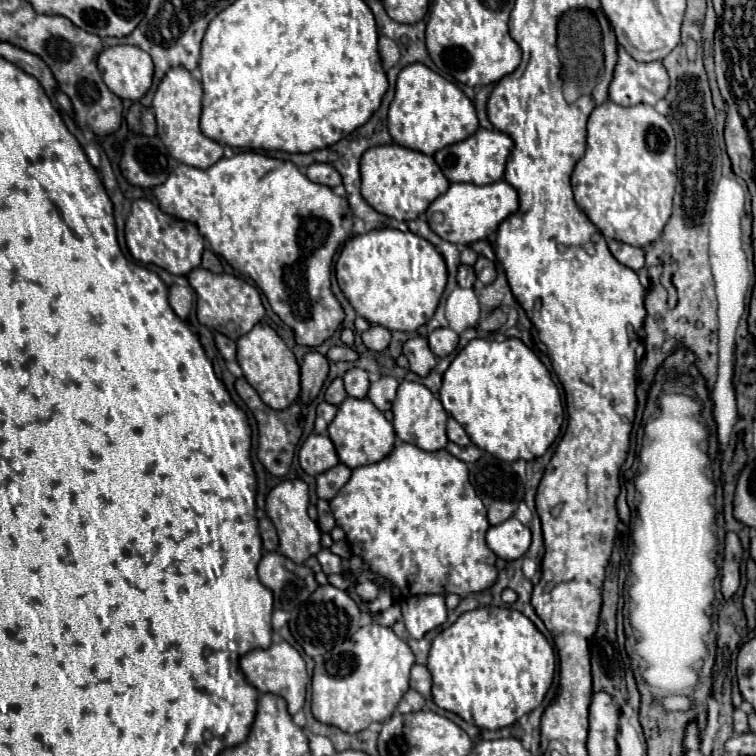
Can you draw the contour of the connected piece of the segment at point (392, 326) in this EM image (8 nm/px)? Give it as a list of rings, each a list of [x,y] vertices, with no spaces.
[[[374,229],[366,235],[352,237],[344,245],[336,261],[336,281],[342,293],[346,295],[346,299],[350,301],[350,305],[356,309],[356,313],[364,317],[368,323],[382,325],[390,331],[414,333],[418,327],[426,325],[440,303],[440,297],[446,287],[446,279],[448,279],[448,271],[444,257],[432,247],[432,243],[420,239],[410,231],[402,233],[398,229]]]

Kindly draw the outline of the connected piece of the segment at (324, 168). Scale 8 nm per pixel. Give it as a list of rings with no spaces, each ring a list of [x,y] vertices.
[[[314,163],[314,165],[308,167],[306,175],[308,175],[310,181],[320,183],[320,185],[326,185],[330,189],[334,189],[334,187],[338,187],[342,183],[338,171],[330,163]]]

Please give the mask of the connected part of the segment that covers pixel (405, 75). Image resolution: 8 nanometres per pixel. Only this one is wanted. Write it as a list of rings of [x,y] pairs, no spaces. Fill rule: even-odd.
[[[412,63],[398,75],[396,95],[388,111],[388,131],[394,143],[432,157],[436,151],[474,135],[478,131],[478,117],[474,103],[454,83],[422,63]]]

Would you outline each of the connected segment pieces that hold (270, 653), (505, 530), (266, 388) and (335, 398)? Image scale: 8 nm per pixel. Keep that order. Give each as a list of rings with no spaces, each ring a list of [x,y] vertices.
[[[286,641],[272,645],[270,649],[258,649],[258,651],[244,655],[240,659],[240,669],[246,677],[246,681],[250,685],[254,685],[260,693],[280,695],[286,701],[290,715],[296,715],[302,709],[304,699],[306,699],[306,685],[310,679],[308,679],[306,663],[304,663],[302,655],[292,645],[288,645]]]
[[[510,517],[508,521],[494,525],[488,529],[486,533],[486,543],[488,547],[506,561],[512,559],[520,559],[528,547],[530,547],[530,529],[526,525],[522,525],[518,519]]]
[[[256,323],[254,329],[242,335],[238,341],[238,363],[246,381],[256,389],[260,399],[274,411],[288,409],[300,395],[300,367],[294,353],[286,347],[280,335],[266,323]]]
[[[334,379],[334,381],[328,385],[326,393],[324,393],[324,399],[326,399],[328,403],[336,405],[336,407],[338,407],[346,397],[348,397],[348,395],[346,395],[346,391],[344,391],[344,383],[342,383],[342,379]]]

